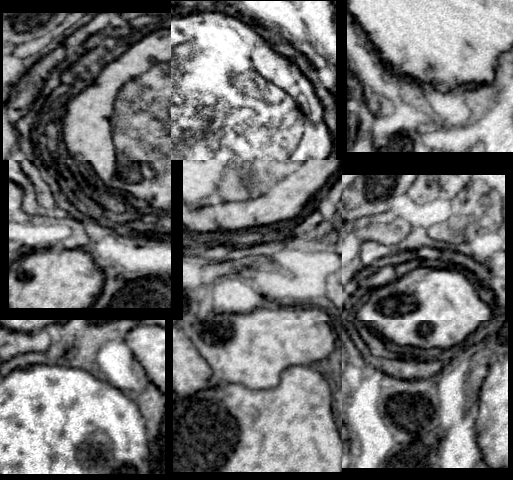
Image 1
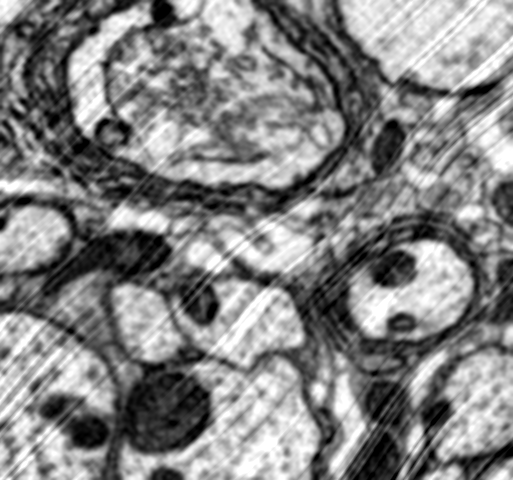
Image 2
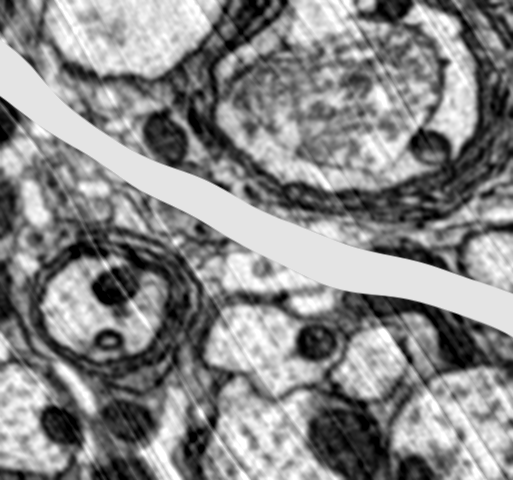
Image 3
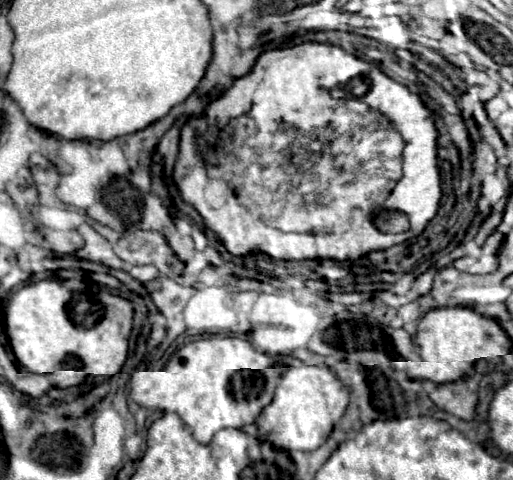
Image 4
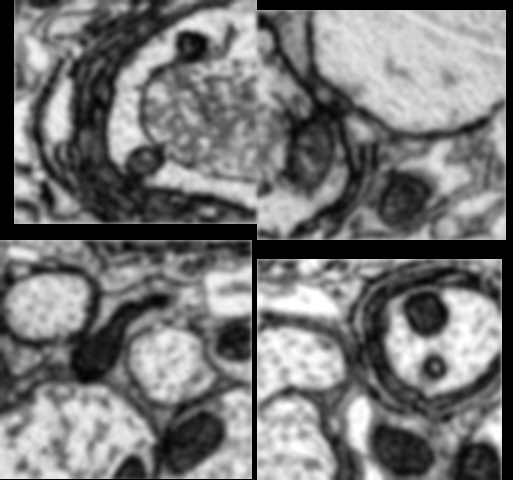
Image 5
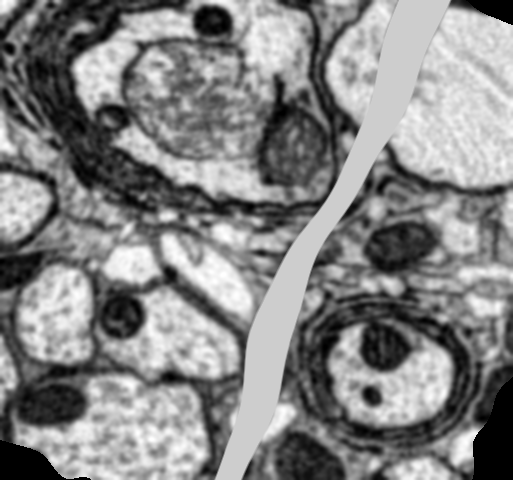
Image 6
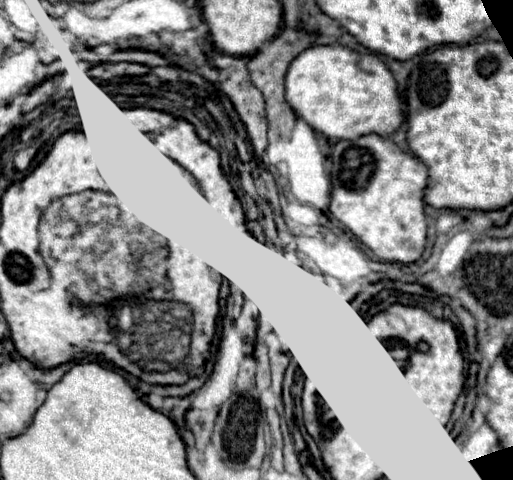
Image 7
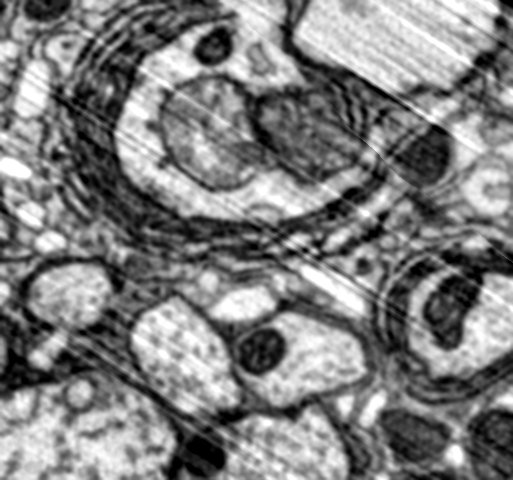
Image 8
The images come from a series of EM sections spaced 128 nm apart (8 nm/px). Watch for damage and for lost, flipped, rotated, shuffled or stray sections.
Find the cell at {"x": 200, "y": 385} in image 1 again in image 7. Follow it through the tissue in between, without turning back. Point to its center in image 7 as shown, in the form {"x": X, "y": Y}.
{"x": 345, "y": 94}

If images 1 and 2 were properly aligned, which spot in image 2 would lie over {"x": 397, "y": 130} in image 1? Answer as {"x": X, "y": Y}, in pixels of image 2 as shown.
{"x": 390, "y": 120}

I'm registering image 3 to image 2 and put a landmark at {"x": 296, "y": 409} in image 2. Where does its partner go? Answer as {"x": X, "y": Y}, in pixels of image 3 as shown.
{"x": 227, "y": 430}

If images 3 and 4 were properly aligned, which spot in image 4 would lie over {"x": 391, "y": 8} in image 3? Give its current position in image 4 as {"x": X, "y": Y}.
{"x": 360, "y": 84}

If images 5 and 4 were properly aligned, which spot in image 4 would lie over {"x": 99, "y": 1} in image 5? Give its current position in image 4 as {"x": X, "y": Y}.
{"x": 449, "y": 56}

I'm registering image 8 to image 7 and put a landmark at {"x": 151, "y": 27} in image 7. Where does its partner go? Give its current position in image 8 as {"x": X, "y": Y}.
{"x": 45, "y": 217}

